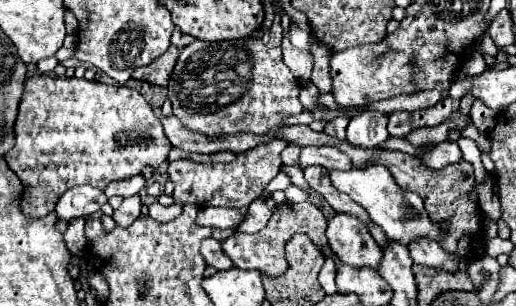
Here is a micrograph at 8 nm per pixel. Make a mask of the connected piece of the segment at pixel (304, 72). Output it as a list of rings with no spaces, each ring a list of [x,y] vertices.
[[[288,32],[282,38],[282,54],[284,54],[286,66],[292,70],[292,74],[298,80],[310,80],[310,74],[312,74],[312,54],[294,48],[290,44],[290,34]]]

